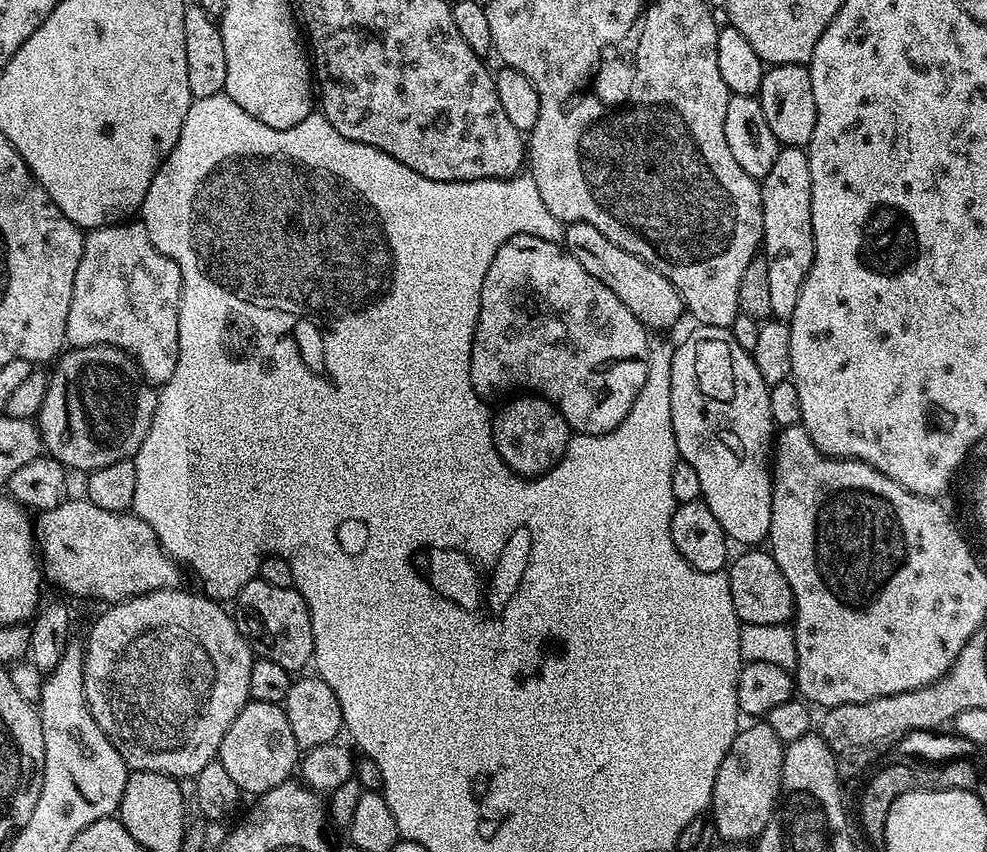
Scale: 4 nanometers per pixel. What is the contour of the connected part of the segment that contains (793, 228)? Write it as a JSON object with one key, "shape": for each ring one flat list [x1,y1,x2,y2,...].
{"shape":[[781,147,770,174,760,184,764,238,762,255,770,266,770,310,775,319,791,321,798,294,814,262,814,226,812,225,812,183,810,162,804,148]]}

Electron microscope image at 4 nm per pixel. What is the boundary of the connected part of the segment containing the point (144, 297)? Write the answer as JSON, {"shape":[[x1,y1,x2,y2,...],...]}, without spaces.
{"shape":[[121,222,91,229,84,238,78,274,74,274,67,343,73,348,99,344,121,348,135,360,147,383,165,384,178,366,180,291,180,268,153,246,143,224]]}

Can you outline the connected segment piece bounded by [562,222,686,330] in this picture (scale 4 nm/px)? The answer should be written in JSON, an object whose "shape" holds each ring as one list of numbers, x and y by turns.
{"shape":[[574,222,567,225,564,230,563,247,574,258,578,258,578,263,585,268,589,274,594,274,602,282,602,286,607,286,614,290,614,295,622,301,622,306,638,318,645,328,655,330,655,328,672,328,680,320,680,315,685,315,686,309,678,290,658,270,654,270,642,258,622,250,622,246,614,246,606,234,600,233,594,226,586,226,586,222]]}

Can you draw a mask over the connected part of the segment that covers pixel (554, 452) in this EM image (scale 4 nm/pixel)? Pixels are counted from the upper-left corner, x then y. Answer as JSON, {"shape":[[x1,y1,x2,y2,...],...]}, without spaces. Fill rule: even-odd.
{"shape":[[520,394,517,400,495,409,492,418,494,446,512,472,525,478,545,476,566,454,570,429,554,404,539,394]]}

